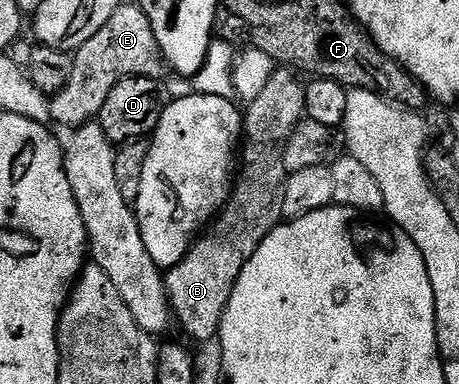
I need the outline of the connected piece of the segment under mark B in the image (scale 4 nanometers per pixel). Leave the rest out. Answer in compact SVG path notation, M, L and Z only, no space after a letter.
M287 67L276 68L275 74L265 83L261 95L246 106L241 134L241 164L233 181L231 196L221 212L210 222L209 228L192 244L191 249L172 269L166 270L167 298L171 300L172 314L177 318L185 332L195 341L207 341L219 332L223 321L225 307L233 295L233 287L249 259L261 247L261 243L284 220L283 200L289 170L285 163L285 149L295 128L304 120L305 85L299 82L300 74Z

